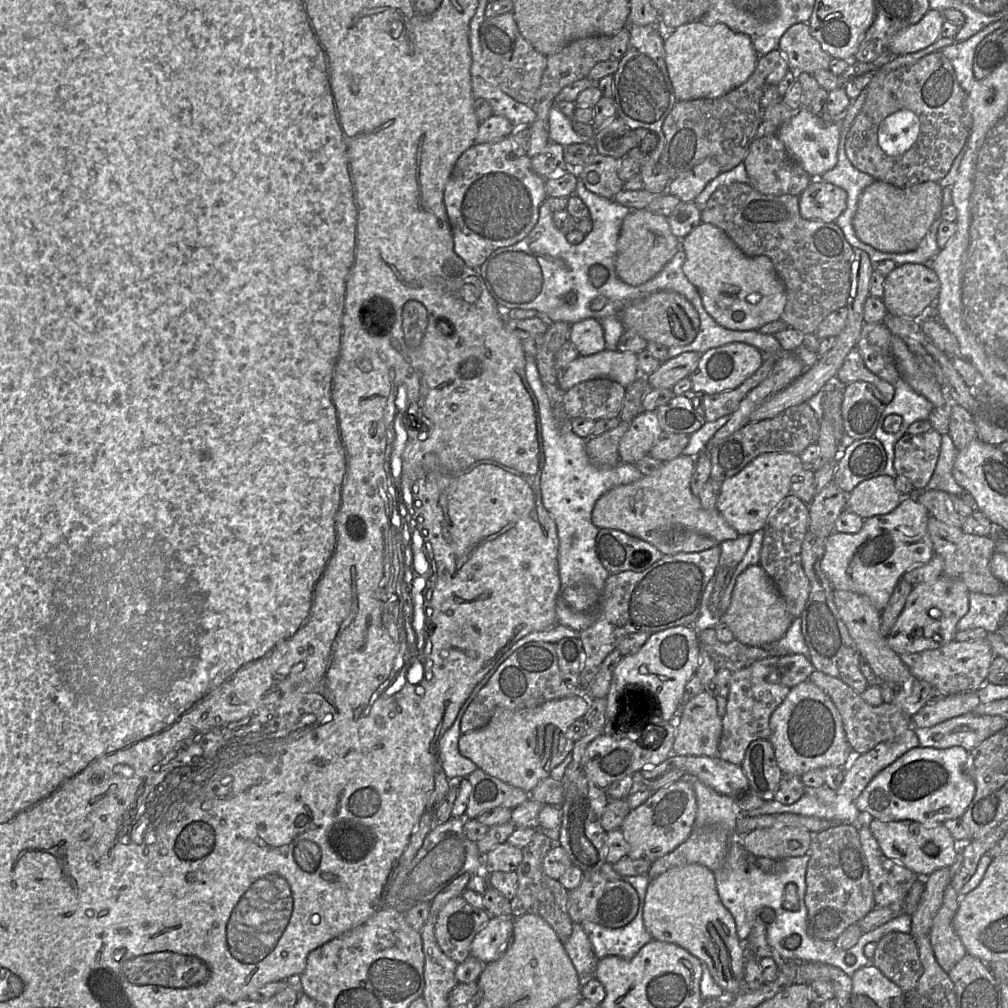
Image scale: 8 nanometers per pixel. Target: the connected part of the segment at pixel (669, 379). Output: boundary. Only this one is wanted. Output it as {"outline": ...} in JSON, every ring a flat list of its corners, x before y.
{"outline":[[684,352,677,357,662,362,659,368,648,376,644,376,650,389,672,389,685,377,689,377,698,366,700,354]]}

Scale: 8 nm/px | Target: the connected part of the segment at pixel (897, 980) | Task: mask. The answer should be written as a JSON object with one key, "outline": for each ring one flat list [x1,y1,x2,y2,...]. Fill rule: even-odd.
{"outline":[[890,932,876,944,871,963,905,993,923,973,915,939,908,933]]}

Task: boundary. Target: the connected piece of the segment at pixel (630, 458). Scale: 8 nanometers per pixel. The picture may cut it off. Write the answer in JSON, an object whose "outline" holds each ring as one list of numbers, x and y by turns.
{"outline":[[642,410,631,421,629,428,619,441,619,460,623,463,635,464,649,455,661,432,656,411]]}

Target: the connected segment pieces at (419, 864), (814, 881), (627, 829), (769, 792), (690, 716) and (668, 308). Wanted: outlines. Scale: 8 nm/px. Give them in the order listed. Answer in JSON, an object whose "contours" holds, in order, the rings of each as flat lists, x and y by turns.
{"contours":[[[451,817,443,824,436,824,426,835,422,846,410,863,401,866,399,862,397,873,385,898,385,907,405,914,419,903,431,903,439,892,460,875,482,874,484,855,479,852,476,842,469,840,464,834,464,822,465,819]],[[840,823,813,833,808,855,804,896,807,933,816,939,835,940,876,907,859,827]],[[684,775,682,779,652,792,643,804,629,812,620,829,629,843,630,858,647,858,653,862,673,851,689,837,695,827,697,815,691,779,694,778]],[[768,739,751,742,740,766,750,790,765,802,772,801,784,774,776,763,771,742]],[[706,690,687,700,679,709,673,754,715,757,722,733,722,717,715,696]],[[658,291,626,305,619,314,624,329,632,330,647,342,667,348,686,346,694,341,699,331,698,312,684,296,673,291]]]}

